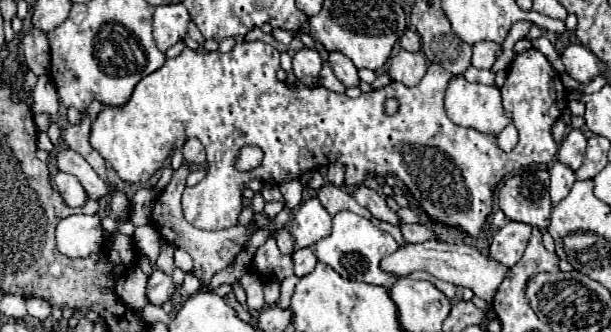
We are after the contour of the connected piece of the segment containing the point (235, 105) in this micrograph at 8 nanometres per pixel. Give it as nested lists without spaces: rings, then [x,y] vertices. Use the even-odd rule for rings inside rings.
[[[241,39],[229,53],[205,49],[191,51],[185,47],[181,55],[167,59],[161,69],[143,77],[137,83],[125,107],[105,107],[97,115],[91,127],[91,145],[103,155],[107,163],[111,163],[111,167],[123,181],[145,183],[153,173],[157,173],[163,167],[165,155],[175,153],[187,139],[197,137],[207,151],[207,175],[195,187],[185,189],[183,213],[185,219],[199,229],[227,229],[237,225],[237,217],[243,210],[239,208],[239,187],[245,181],[261,179],[265,185],[279,185],[283,181],[301,179],[301,175],[311,169],[319,169],[329,163],[339,163],[343,165],[345,187],[357,187],[371,175],[397,175],[401,181],[405,181],[405,185],[415,195],[415,199],[427,215],[441,223],[461,227],[469,235],[479,235],[487,215],[491,213],[493,189],[501,183],[505,175],[525,165],[547,165],[557,159],[559,145],[551,137],[551,125],[567,109],[567,89],[563,87],[559,73],[537,49],[529,49],[513,59],[507,73],[507,81],[501,87],[507,115],[511,117],[512,124],[519,129],[519,143],[511,153],[503,153],[497,147],[495,137],[481,135],[473,129],[463,129],[447,117],[443,97],[449,87],[449,81],[455,75],[445,71],[437,63],[429,65],[425,77],[415,87],[405,87],[403,83],[391,81],[387,87],[361,93],[357,99],[333,93],[321,85],[305,85],[299,79],[293,85],[289,85],[277,79],[277,67],[279,51],[263,41]],[[387,99],[399,101],[397,113],[385,113]],[[243,145],[257,145],[265,153],[263,163],[247,173],[233,169],[233,155]]]

